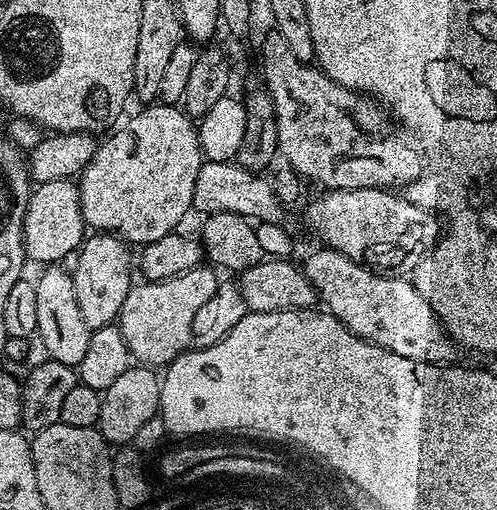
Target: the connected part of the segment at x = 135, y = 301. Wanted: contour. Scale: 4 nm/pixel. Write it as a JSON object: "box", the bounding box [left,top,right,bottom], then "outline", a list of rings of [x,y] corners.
{"box":[117,263,220,367],"outline":[[[200,263],[164,281],[132,284],[117,322],[119,336],[130,349],[132,358],[151,367],[166,367],[187,352],[192,344],[193,315],[197,315],[206,301],[213,299],[220,280],[220,274],[210,264]]]}

